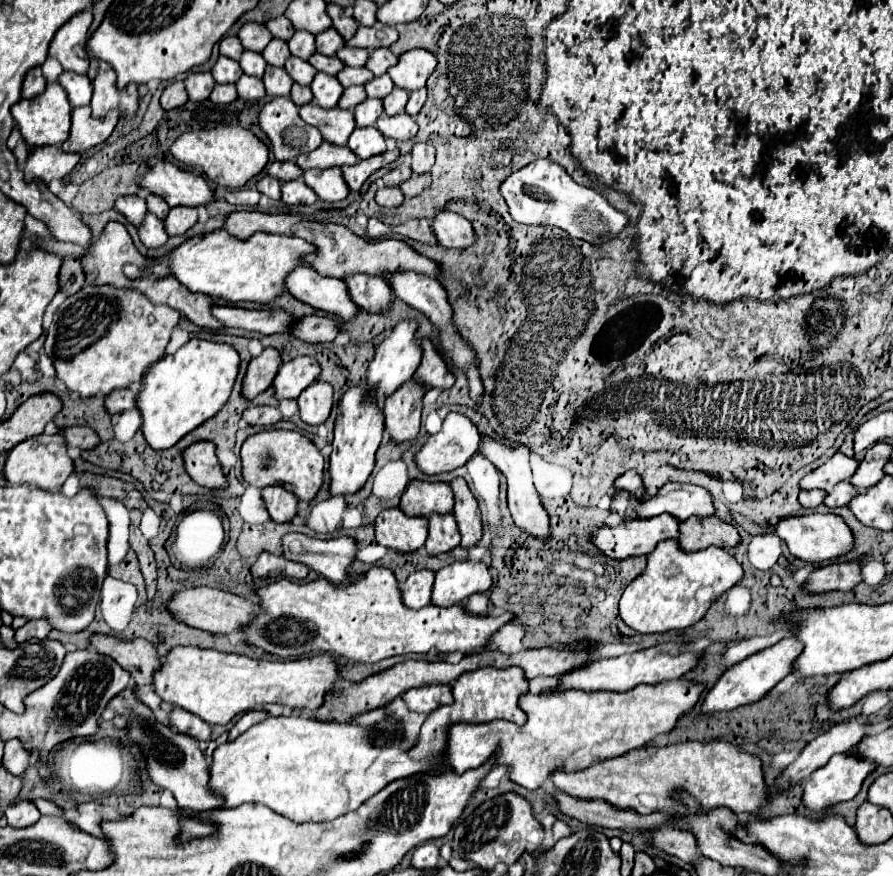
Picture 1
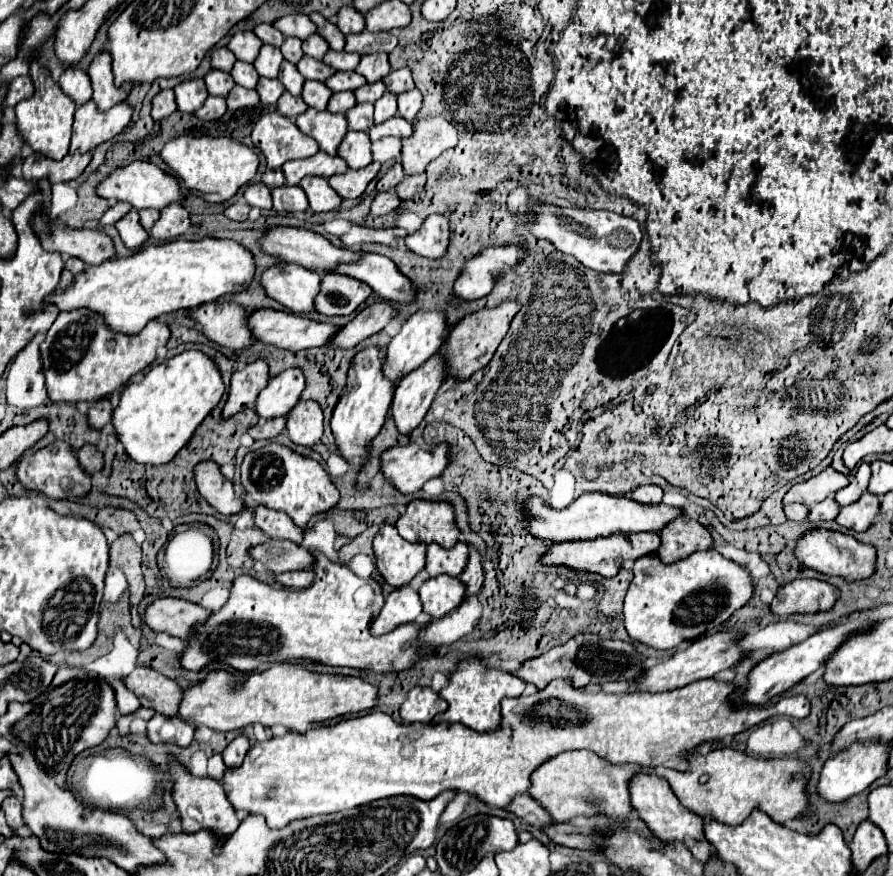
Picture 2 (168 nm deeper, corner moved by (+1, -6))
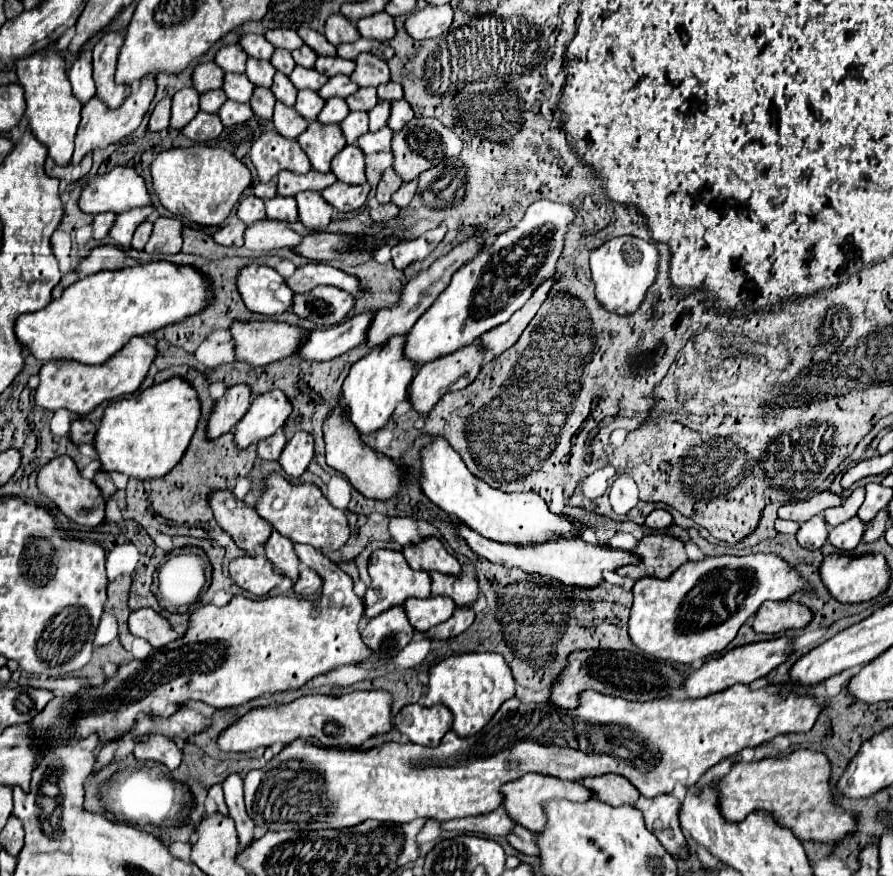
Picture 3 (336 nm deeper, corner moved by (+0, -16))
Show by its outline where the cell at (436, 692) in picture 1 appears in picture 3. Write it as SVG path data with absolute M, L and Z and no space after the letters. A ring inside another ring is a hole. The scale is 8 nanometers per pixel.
M409 704L395 716L395 728L413 744L437 746L441 738L451 730L453 714L449 708L435 704L425 708L421 704Z

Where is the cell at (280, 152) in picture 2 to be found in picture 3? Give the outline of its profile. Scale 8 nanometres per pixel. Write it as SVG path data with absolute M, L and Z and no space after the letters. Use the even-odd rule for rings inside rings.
M275 130L265 132L255 140L249 158L261 182L269 182L281 170L289 170L295 174L305 174L311 170L311 164L305 152L299 148L297 140L283 138Z

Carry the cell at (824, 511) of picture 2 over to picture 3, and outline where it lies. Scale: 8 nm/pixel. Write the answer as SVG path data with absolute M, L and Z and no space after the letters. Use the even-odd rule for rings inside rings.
M819 514L801 524L801 528L797 532L797 542L801 544L801 548L819 550L827 542L827 534L829 534L829 528L827 528L823 516Z

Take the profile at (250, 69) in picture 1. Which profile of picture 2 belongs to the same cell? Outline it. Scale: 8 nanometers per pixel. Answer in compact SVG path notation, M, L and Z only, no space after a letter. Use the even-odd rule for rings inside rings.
M236 62L230 74L232 74L234 82L240 84L240 86L244 86L244 88L254 88L256 82L258 82L258 78L260 78L260 76L256 74L254 66L248 64L248 62Z

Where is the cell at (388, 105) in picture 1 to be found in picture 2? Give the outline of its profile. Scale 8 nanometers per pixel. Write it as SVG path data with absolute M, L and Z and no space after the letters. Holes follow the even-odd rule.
M386 92L376 104L376 110L374 110L374 122L376 124L380 124L380 122L386 122L388 118L392 118L392 116L396 116L396 94L392 94L392 92Z

